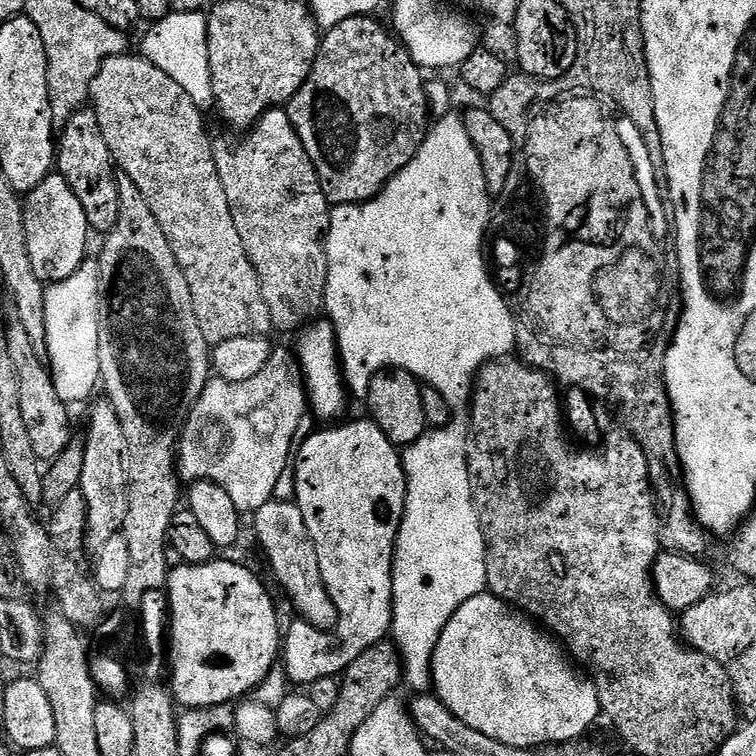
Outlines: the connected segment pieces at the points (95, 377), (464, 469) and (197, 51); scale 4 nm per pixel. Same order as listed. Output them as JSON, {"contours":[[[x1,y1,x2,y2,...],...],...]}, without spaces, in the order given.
{"contours":[[[92,258,85,259,84,264,70,278,60,280,57,284,48,284,45,293,44,318,50,322,50,352,54,358,52,372,56,381,56,387,60,393,61,400,71,402,71,400,88,400,92,396,92,391,100,384,100,327,106,324,106,304,104,308,104,280,100,277,100,268,92,261]],[[440,428,425,432,422,439,416,441,407,449,404,456,404,468,408,471,408,511,404,518,404,524,400,528,400,539,396,541,396,615,392,622,391,635,395,643,402,649,406,657,406,667,404,669,404,680,413,688,413,693,420,694,424,688,433,683,434,680,434,657,436,647,440,642,440,636,444,633,444,627,450,622,452,615,459,610,470,598,479,596,481,592,488,588,488,538,481,509,478,507,478,496,474,491,474,468,470,463,470,436,460,428]],[[172,11,163,19,155,21,144,36,143,55,152,64,170,74,197,101,204,102,210,96,210,67,208,64,208,46,206,43,207,15,204,12]]]}

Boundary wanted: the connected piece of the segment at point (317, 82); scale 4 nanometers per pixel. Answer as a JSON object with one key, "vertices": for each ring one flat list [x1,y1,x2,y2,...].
{"vertices":[[375,15,347,18,327,29,320,43,320,57,308,81,286,108,333,205,365,204,380,195,381,190,416,157,430,131,430,92,428,96,424,89,425,73,404,44,376,20]]}

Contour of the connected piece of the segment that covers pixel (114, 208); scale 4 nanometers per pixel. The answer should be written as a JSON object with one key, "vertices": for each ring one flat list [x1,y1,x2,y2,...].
{"vertices":[[85,106,81,112,76,112,69,118,65,128,63,125,62,135,58,140,58,172,70,182,74,194,78,194,93,233,110,234,119,226,122,187,116,181,118,168,104,131,100,128,100,118,95,108]]}

